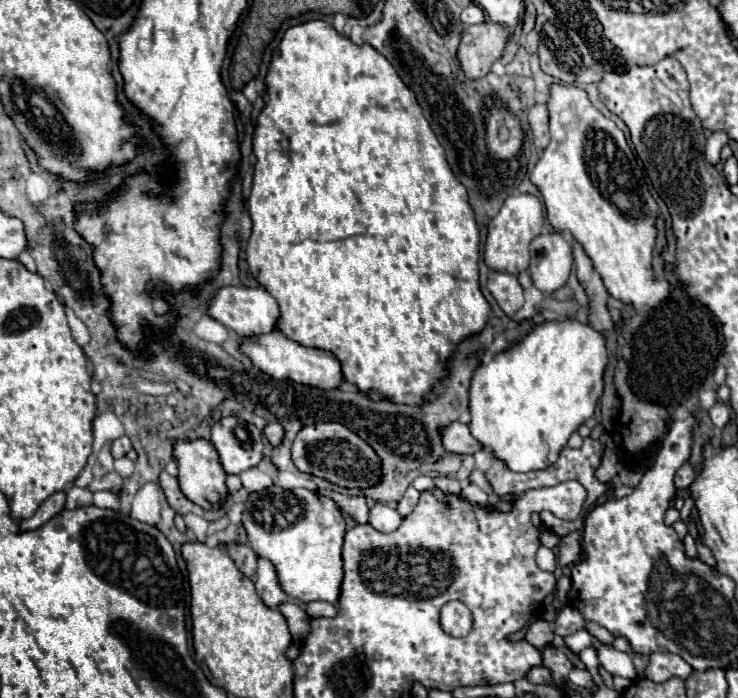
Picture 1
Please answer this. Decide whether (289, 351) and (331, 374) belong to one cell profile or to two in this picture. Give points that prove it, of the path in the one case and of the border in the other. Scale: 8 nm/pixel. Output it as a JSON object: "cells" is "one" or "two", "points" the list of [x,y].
{"cells":"one","points":[[329,367]]}

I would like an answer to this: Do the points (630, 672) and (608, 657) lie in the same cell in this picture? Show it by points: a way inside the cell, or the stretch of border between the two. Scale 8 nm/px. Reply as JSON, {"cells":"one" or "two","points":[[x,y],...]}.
{"cells":"one","points":[[619,662]]}

